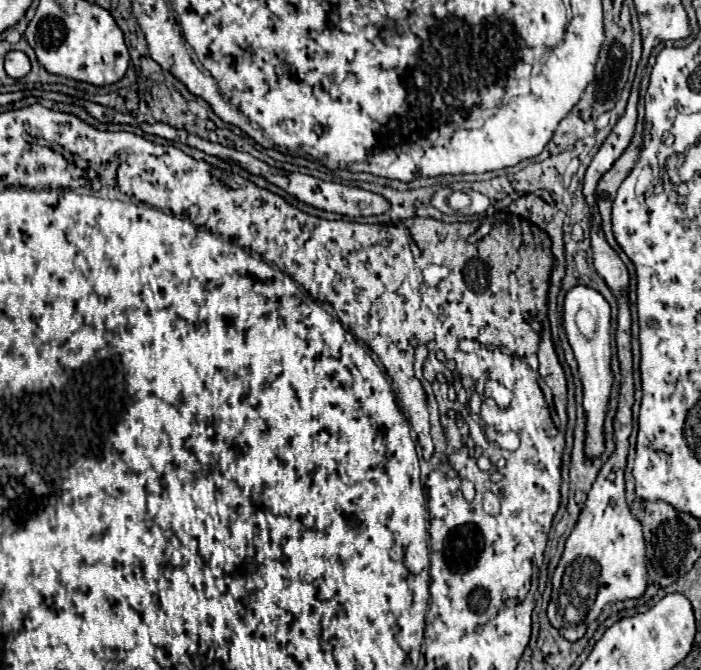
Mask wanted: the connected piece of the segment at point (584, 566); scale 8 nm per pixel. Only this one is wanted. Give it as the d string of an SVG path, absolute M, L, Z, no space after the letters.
M630 95L624 115L614 125L612 133L602 143L600 151L594 155L586 169L584 177L584 197L592 213L592 251L594 251L594 267L598 275L606 281L614 297L618 297L618 329L616 329L616 349L620 361L620 395L618 395L618 409L614 415L614 443L616 449L602 465L588 499L580 511L580 517L566 539L566 547L560 559L560 567L564 567L562 579L558 589L552 591L552 601L548 605L548 619L550 623L564 635L568 641L578 641L584 637L588 623L592 623L606 603L616 603L624 599L638 599L644 595L648 585L646 573L646 555L644 555L644 535L640 521L632 515L626 497L624 497L624 467L628 455L628 437L632 431L632 405L634 405L634 381L632 381L632 351L630 351L630 309L628 309L628 271L618 253L606 243L600 217L594 201L598 179L612 167L612 163L622 155L628 147L634 125L636 125L636 107L638 95Z

